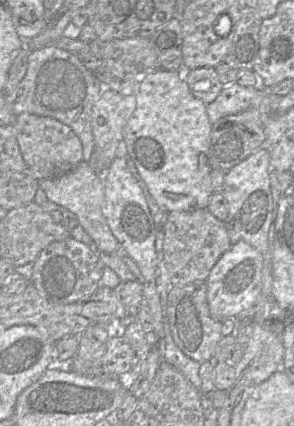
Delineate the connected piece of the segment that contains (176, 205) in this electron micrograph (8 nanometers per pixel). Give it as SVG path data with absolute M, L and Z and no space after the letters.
M157 69L133 79L137 83L129 87L139 84L139 89L135 95L131 95L135 97L135 109L126 124L123 141L151 196L167 212L207 208L213 194L209 158L211 123L207 104L194 97L186 81L180 79L175 70Z

